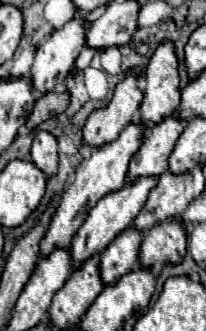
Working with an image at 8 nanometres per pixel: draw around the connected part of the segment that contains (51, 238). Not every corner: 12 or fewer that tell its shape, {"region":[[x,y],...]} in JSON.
{"region":[[130,122],[76,168],[40,244],[40,258],[72,236],[102,196],[126,184],[142,144]]}

